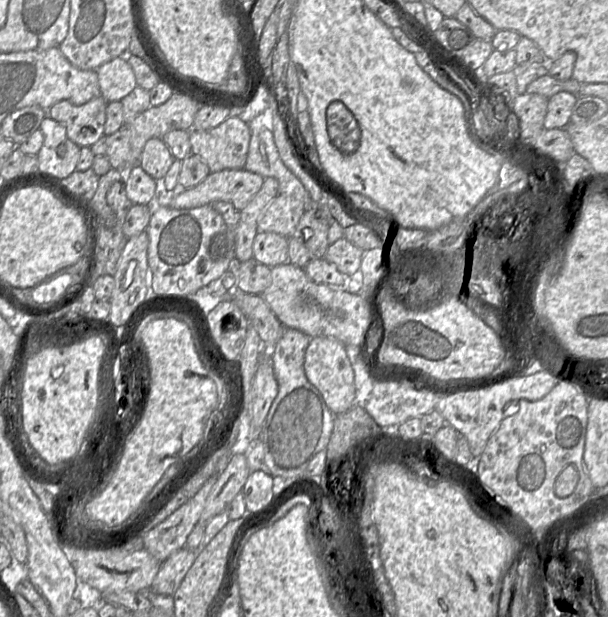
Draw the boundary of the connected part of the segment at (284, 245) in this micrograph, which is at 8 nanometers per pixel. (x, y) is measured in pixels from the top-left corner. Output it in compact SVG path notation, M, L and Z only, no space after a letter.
M258 232L253 242L253 258L269 267L288 261L288 237L274 232Z

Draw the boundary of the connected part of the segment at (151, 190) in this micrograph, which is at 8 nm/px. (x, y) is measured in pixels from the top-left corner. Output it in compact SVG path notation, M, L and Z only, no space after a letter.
M133 165L125 173L125 190L133 204L153 205L157 181L139 165Z

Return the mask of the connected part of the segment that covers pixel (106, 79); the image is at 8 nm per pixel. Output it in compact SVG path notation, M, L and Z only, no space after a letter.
M126 56L116 57L96 69L101 95L107 102L121 101L137 87Z

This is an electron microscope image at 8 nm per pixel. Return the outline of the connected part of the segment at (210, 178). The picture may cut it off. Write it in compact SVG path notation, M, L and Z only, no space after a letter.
M244 168L211 172L198 185L189 189L178 189L168 199L168 205L175 209L190 209L226 201L241 211L260 190L264 179Z

